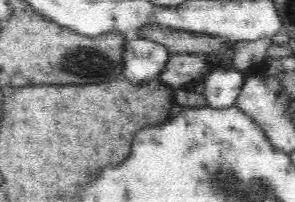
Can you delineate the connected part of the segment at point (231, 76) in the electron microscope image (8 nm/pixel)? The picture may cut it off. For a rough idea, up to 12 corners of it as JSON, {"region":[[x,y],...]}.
{"region":[[215,69],[204,78],[209,106],[235,106],[243,72]]}

